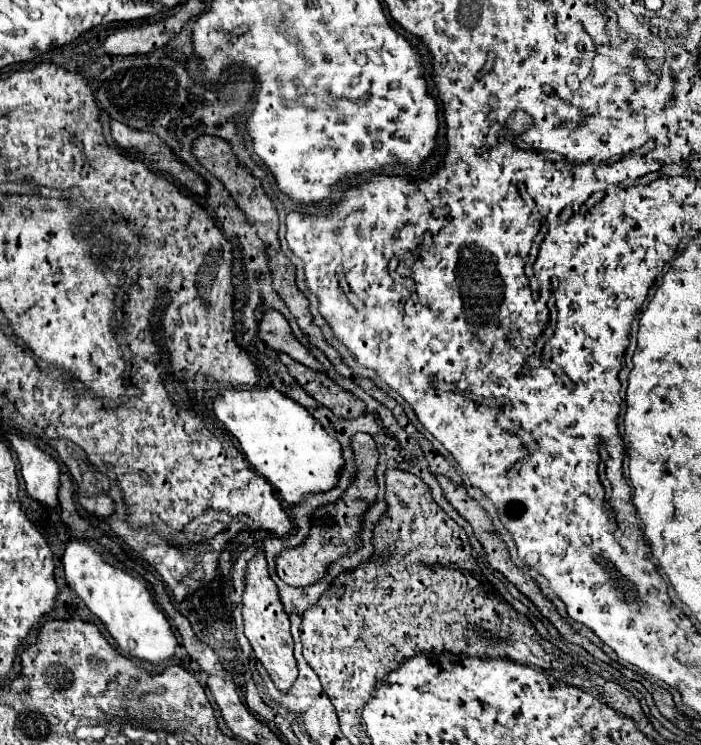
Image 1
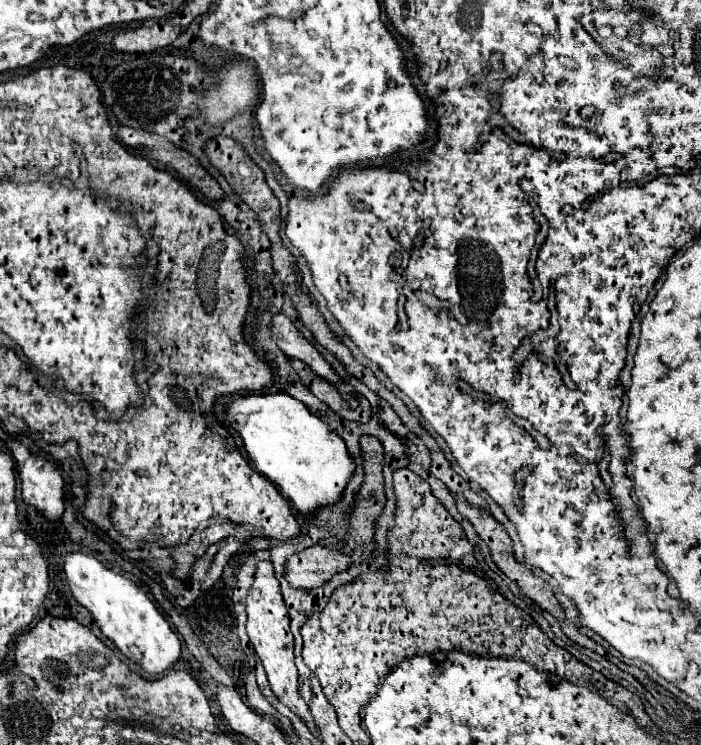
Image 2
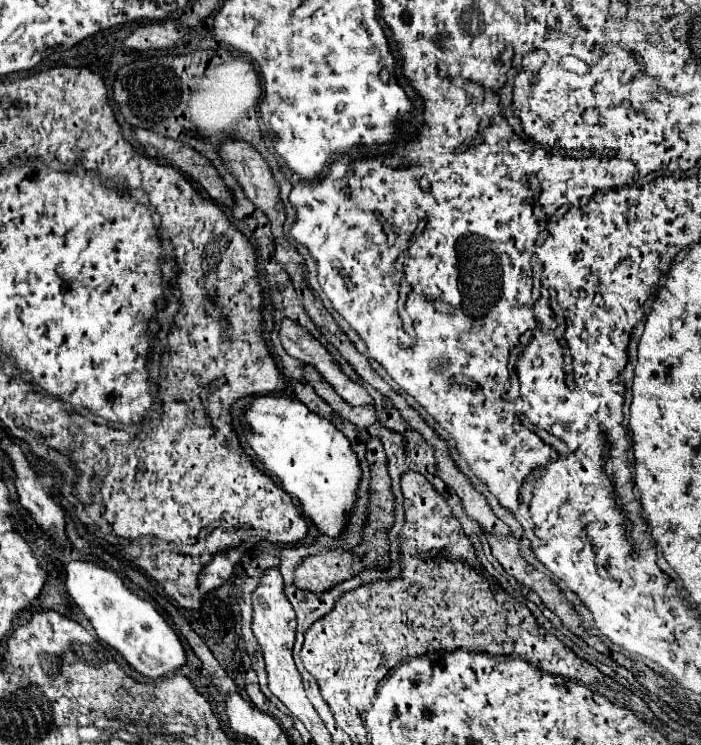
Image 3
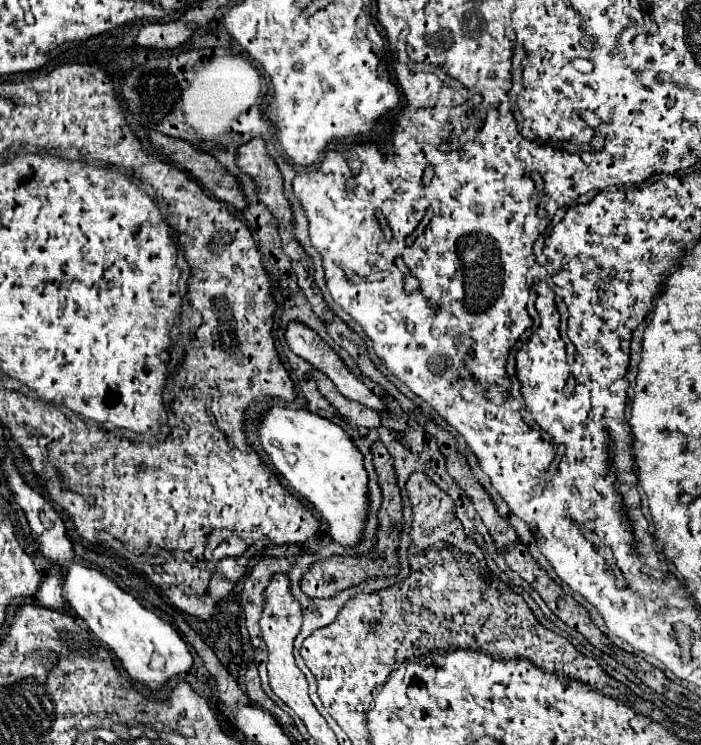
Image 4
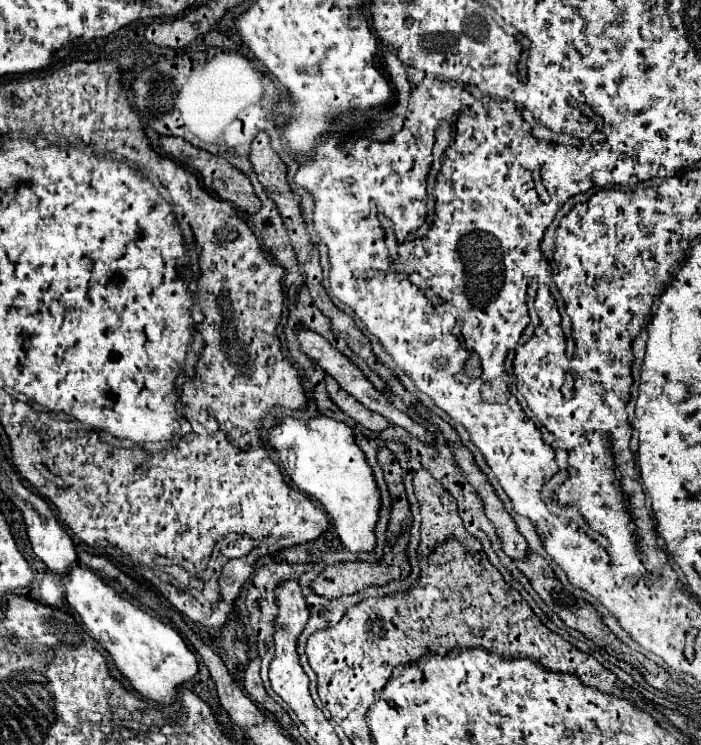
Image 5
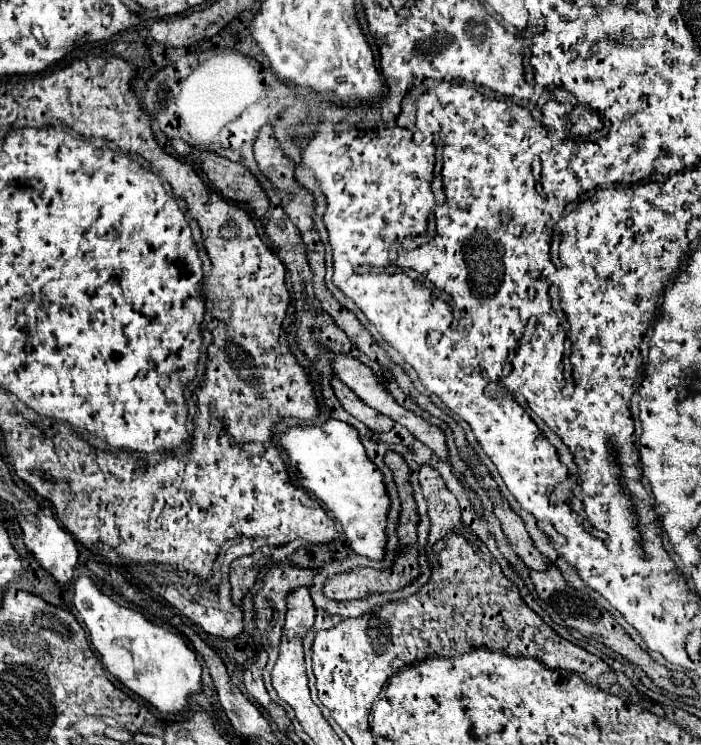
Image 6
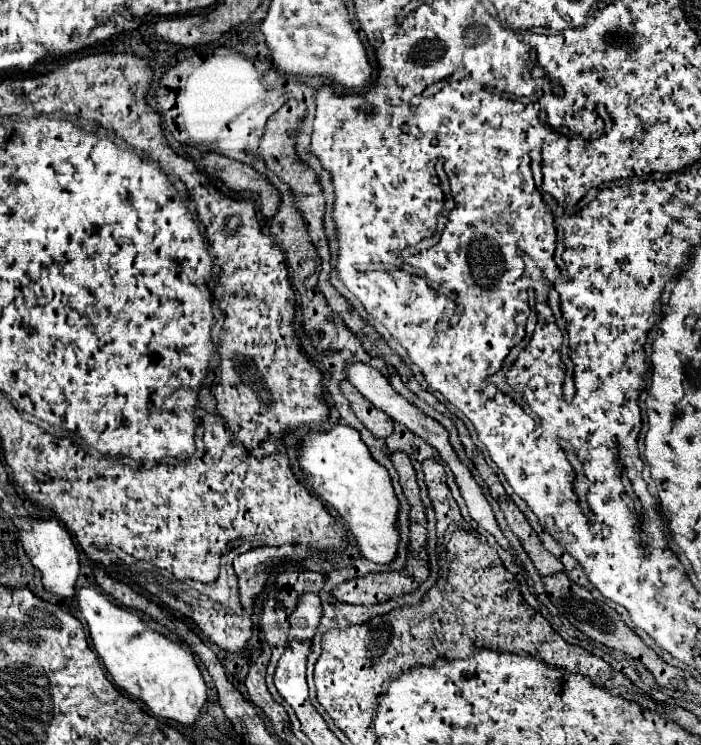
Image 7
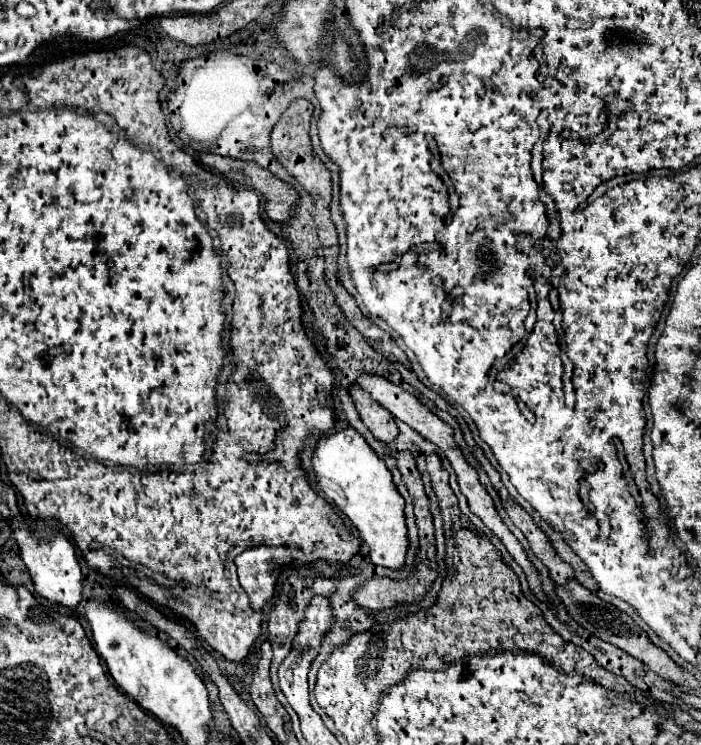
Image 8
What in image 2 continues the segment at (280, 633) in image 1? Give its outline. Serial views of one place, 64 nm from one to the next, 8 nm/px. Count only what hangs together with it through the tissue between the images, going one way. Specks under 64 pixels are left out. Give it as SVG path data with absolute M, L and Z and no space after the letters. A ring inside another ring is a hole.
M260 560L256 564L254 582L252 582L252 586L248 590L248 598L246 598L246 614L248 614L246 632L248 632L248 638L250 638L258 658L262 660L262 666L268 674L268 682L270 682L272 692L280 698L280 702L284 702L290 710L294 710L308 724L308 728L312 728L314 722L312 722L312 716L308 712L308 706L298 696L298 670L294 666L294 654L292 654L294 638L290 632L288 610L286 610L282 594L280 594L280 584L274 578L272 564L266 560Z

